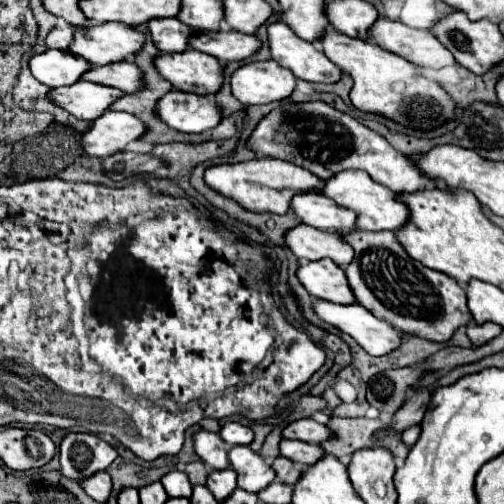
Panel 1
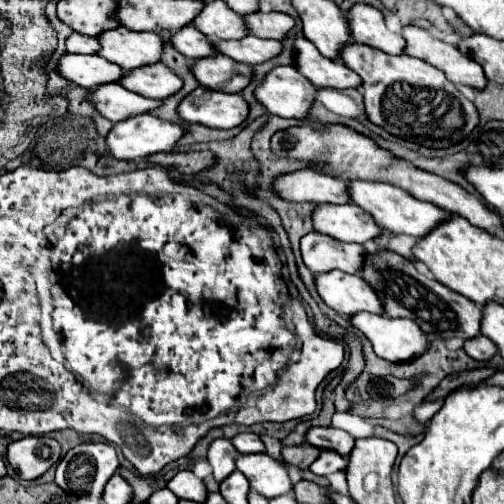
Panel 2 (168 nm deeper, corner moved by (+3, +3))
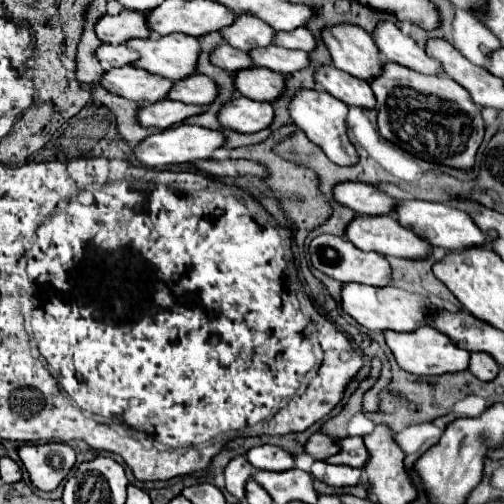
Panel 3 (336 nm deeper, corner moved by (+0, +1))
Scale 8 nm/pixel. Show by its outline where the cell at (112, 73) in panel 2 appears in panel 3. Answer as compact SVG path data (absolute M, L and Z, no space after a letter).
M124 65L118 69L114 67L114 69L104 71L100 77L100 85L108 89L108 93L126 97L130 101L152 103L166 97L166 93L172 87L172 81L160 75L152 75L144 69Z

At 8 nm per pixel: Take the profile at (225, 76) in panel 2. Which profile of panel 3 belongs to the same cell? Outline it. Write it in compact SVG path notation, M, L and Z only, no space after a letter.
M264 67L240 69L234 75L234 87L248 99L274 101L284 89L284 75Z

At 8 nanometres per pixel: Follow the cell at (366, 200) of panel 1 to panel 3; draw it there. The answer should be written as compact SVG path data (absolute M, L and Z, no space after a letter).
M402 199L396 203L394 213L392 213L398 223L406 229L414 229L414 233L418 233L418 237L422 237L424 241L428 241L432 247L442 247L448 251L462 251L470 245L478 245L478 247L486 247L486 235L474 225L474 221L470 219L470 215L462 209L454 209L446 203L434 203L434 201L418 201L418 199Z

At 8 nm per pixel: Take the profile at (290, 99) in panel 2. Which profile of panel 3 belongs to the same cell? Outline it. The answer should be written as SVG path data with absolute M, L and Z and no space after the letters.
M302 87L290 99L288 113L290 113L294 125L300 127L308 135L308 139L312 143L322 147L330 161L334 161L338 165L354 165L358 161L358 153L356 153L354 145L350 143L348 135L346 135L346 113L348 113L348 107L342 105L342 101L338 101L336 97L330 97L330 93L326 93L326 91L316 91L316 89Z

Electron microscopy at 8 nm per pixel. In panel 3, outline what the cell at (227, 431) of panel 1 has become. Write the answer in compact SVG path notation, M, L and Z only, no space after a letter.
M260 445L260 447L252 447L246 453L248 461L256 467L256 469L268 469L268 471L284 471L284 469L292 469L294 467L294 459L290 453L286 453L280 447L274 445Z

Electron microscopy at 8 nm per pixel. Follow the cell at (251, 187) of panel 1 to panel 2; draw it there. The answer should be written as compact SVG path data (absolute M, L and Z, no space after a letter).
M301 169L281 175L275 181L275 191L285 201L293 203L351 203L347 181L317 169Z

